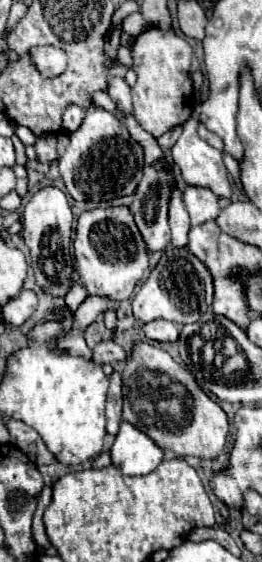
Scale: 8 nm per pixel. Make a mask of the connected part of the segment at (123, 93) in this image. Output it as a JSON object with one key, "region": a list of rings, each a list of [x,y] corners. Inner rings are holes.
{"region":[[[113,78],[111,82],[109,82],[109,96],[111,96],[111,100],[115,102],[115,106],[117,106],[117,110],[121,112],[121,114],[125,114],[125,116],[129,116],[129,114],[133,114],[133,104],[131,104],[131,88],[127,86],[127,82],[123,80],[123,78]]]}

